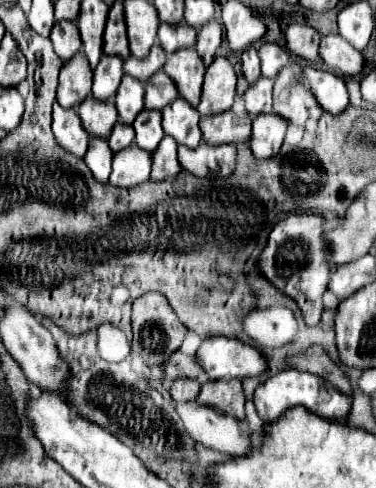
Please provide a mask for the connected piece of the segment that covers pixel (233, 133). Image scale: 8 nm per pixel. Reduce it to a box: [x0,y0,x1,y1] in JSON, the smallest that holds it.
[200,111,252,145]

